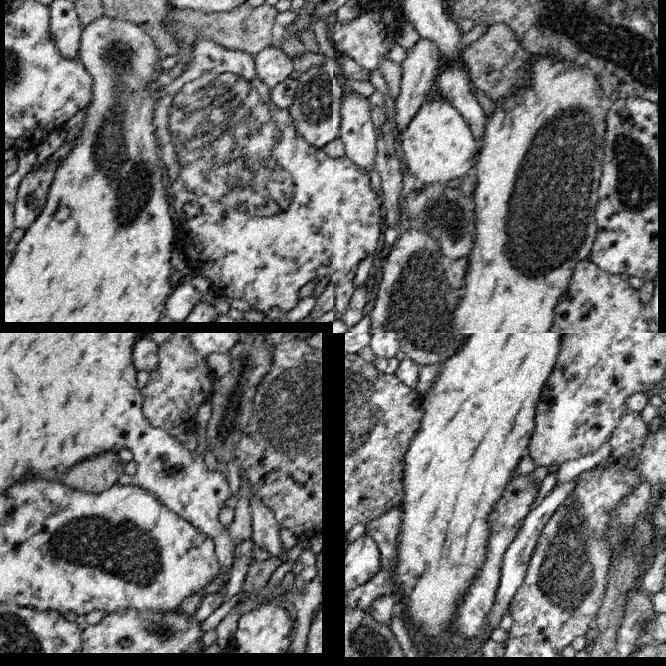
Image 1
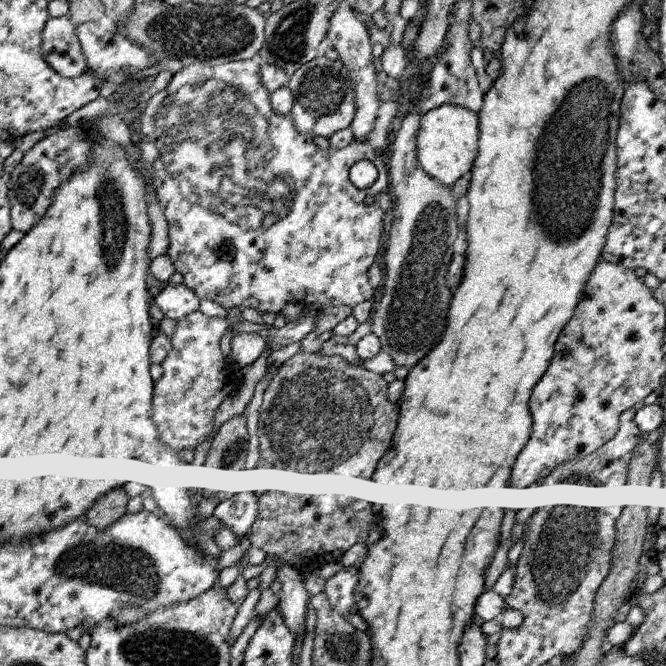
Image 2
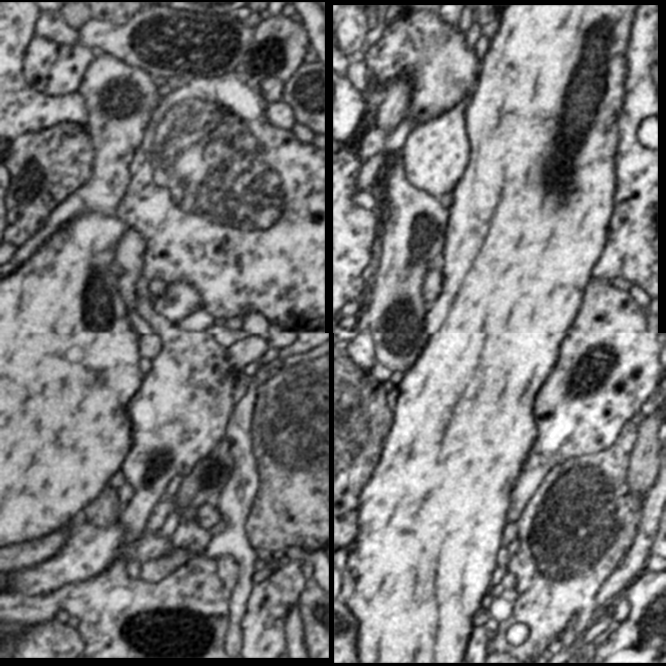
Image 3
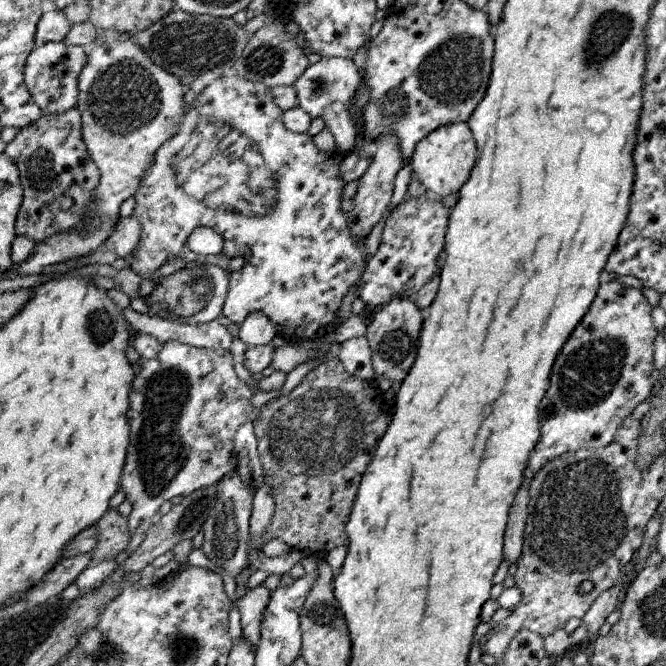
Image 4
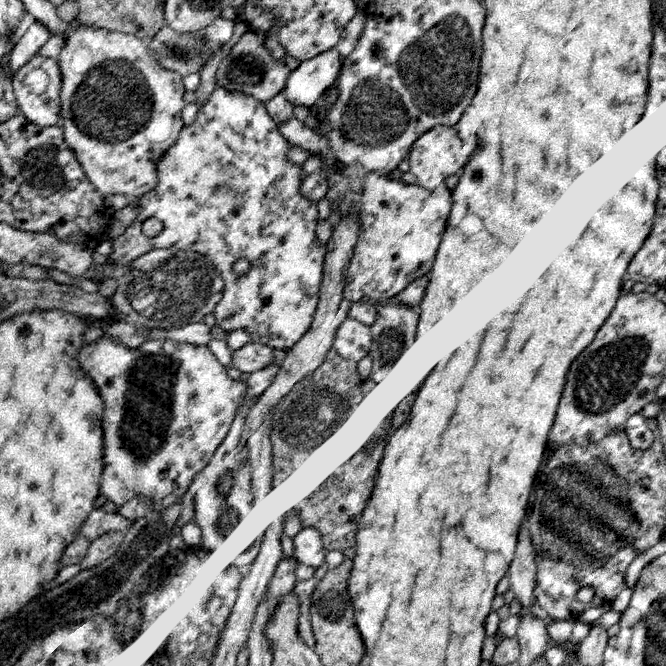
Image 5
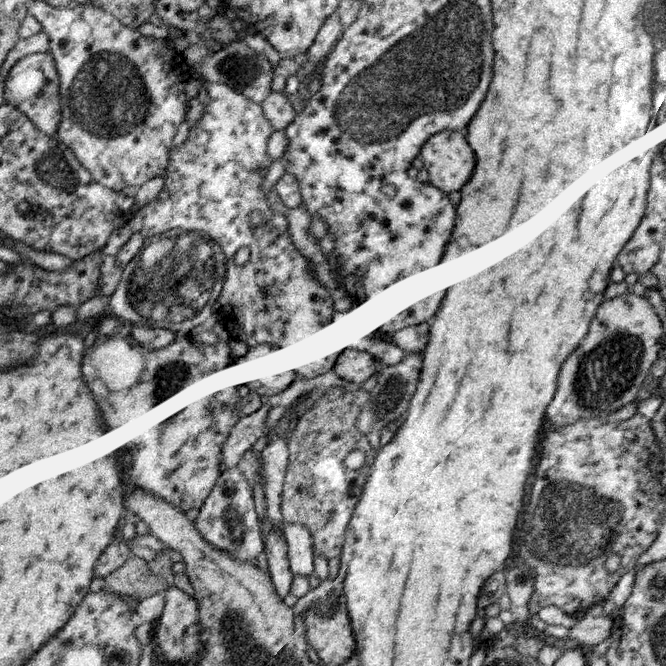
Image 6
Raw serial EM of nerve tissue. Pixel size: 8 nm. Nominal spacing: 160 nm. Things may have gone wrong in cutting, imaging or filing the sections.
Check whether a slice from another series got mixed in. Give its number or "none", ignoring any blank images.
none

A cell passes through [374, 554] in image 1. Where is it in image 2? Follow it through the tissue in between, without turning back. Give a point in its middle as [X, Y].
[340, 591]

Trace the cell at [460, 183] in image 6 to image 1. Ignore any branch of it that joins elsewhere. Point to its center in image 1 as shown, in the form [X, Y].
[439, 146]

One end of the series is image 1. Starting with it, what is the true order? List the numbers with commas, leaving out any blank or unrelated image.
1, 2, 3, 4, 5, 6

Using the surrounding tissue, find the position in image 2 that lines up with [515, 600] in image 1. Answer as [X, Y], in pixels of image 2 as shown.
[504, 616]

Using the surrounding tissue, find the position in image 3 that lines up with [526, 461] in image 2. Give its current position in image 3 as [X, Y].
[526, 467]

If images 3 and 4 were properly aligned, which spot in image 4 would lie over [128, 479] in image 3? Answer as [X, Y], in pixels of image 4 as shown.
[133, 488]

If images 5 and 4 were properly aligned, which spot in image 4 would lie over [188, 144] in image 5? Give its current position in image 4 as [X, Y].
[198, 141]

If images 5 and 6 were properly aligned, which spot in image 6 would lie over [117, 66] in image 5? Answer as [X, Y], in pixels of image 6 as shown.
[114, 57]

